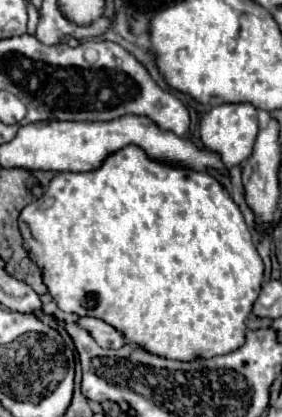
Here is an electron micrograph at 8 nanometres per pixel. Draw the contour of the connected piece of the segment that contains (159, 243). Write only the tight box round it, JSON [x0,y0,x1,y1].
[19,145,265,361]

